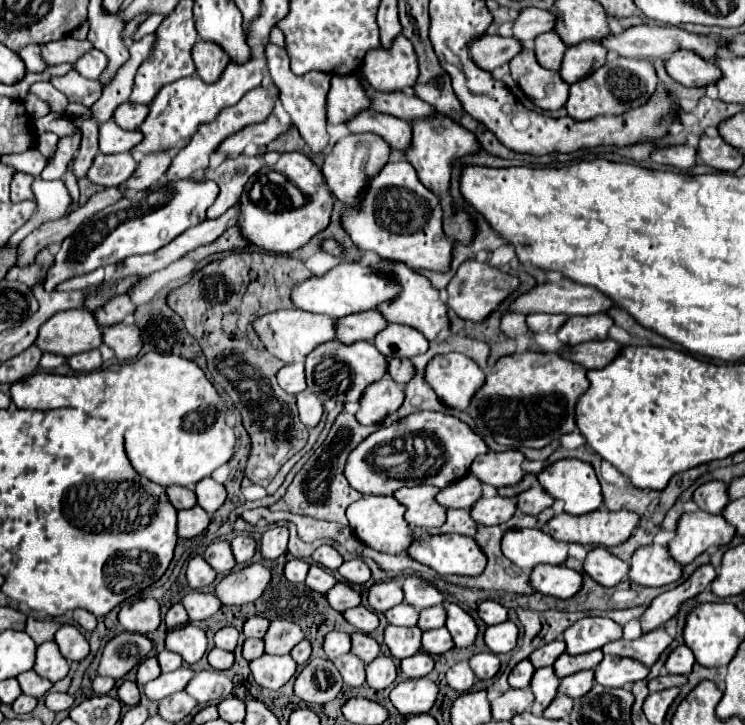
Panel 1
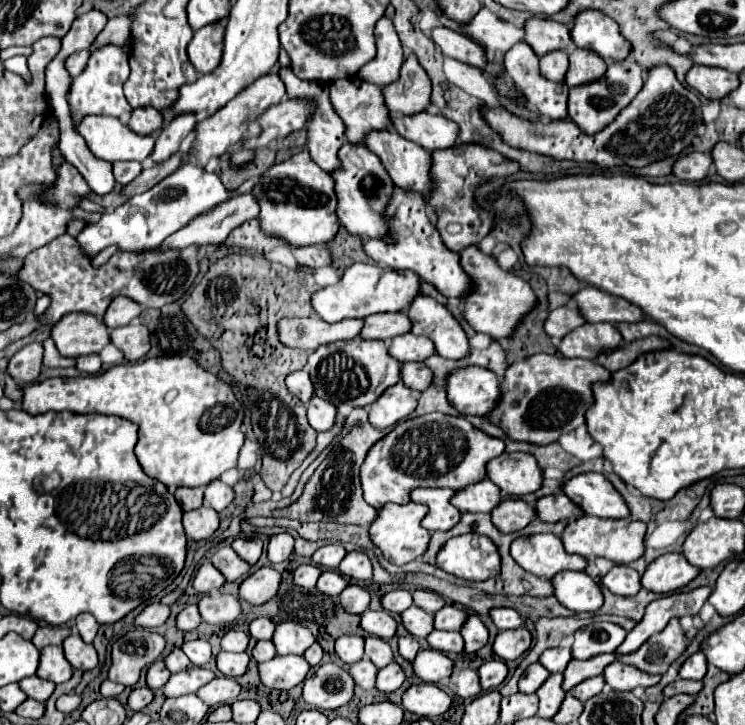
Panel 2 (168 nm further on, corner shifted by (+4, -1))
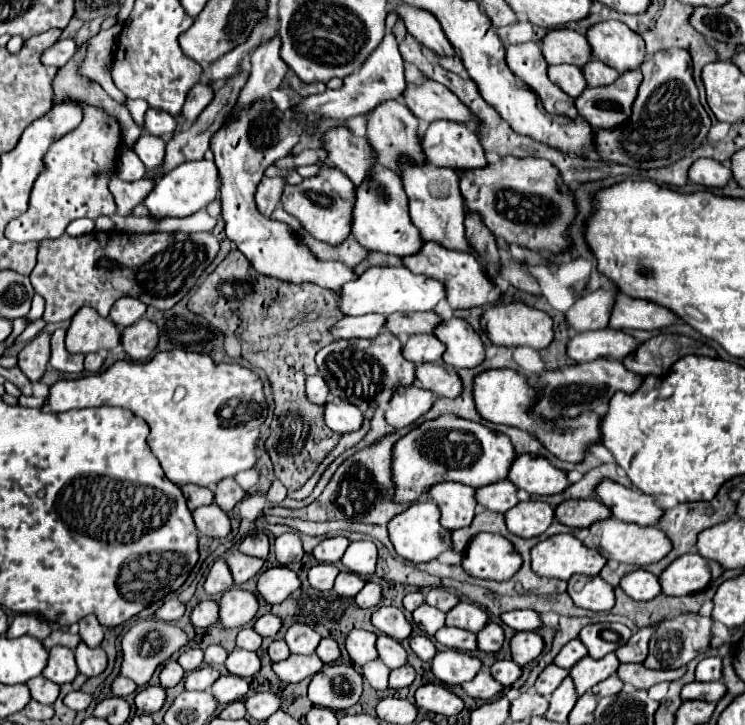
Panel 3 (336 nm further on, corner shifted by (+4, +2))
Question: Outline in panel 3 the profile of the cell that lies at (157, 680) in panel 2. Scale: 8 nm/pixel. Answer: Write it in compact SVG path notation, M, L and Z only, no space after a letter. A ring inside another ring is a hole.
M168 661L160 671L160 685L162 687L176 687L184 677L184 669L176 661Z

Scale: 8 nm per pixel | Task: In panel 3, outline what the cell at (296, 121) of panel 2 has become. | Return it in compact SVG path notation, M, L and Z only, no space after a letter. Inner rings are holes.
M388 33L382 39L380 47L376 47L376 51L366 59L364 67L360 67L360 71L348 75L340 89L326 89L324 93L310 95L300 101L296 111L302 111L304 115L322 115L322 117L332 117L332 119L344 121L354 115L368 115L380 103L390 101L390 99L398 99L404 93L404 89L406 89L404 59L398 51L398 43L396 43L394 35Z

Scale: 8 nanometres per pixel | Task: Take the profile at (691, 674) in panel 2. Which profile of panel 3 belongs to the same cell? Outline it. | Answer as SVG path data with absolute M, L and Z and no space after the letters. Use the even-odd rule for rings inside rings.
M706 657L696 667L696 681L720 681L722 679L722 659Z

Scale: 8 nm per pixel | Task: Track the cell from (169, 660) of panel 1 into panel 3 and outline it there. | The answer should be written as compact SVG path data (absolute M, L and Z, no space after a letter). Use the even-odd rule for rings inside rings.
M196 647L196 649L188 649L188 651L184 651L184 653L178 657L178 663L184 667L186 673L198 669L198 667L202 665L202 661L204 661L204 651L198 649L198 647Z

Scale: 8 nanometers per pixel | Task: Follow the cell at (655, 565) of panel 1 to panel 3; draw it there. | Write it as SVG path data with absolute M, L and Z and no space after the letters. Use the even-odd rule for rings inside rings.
M698 553L682 555L660 575L662 593L676 597L704 591L710 585L710 581L712 581L710 561Z

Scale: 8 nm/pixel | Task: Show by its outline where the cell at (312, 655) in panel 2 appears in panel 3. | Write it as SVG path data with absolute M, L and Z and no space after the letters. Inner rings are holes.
M322 639L320 647L316 649L316 655L324 661L324 663L334 663L340 657L340 647L334 639Z

